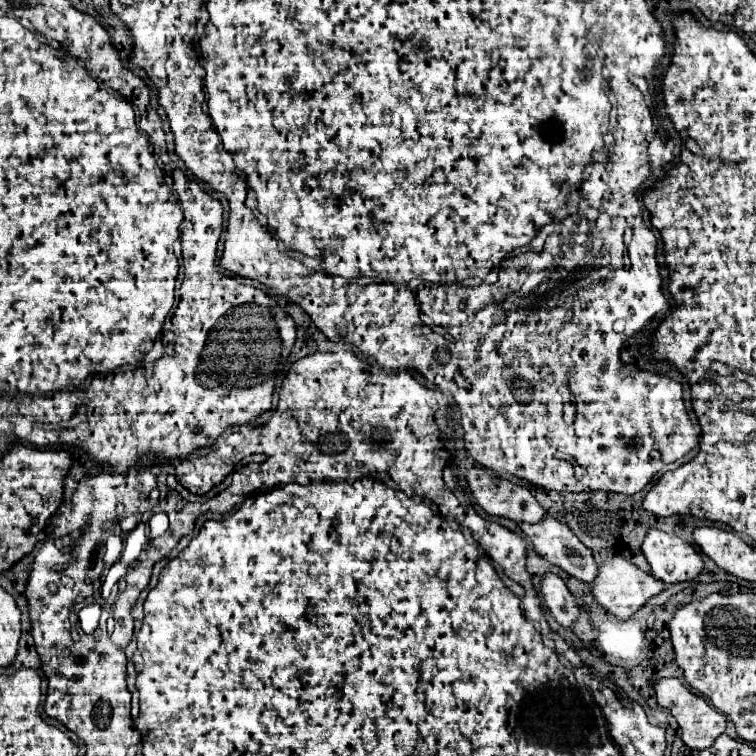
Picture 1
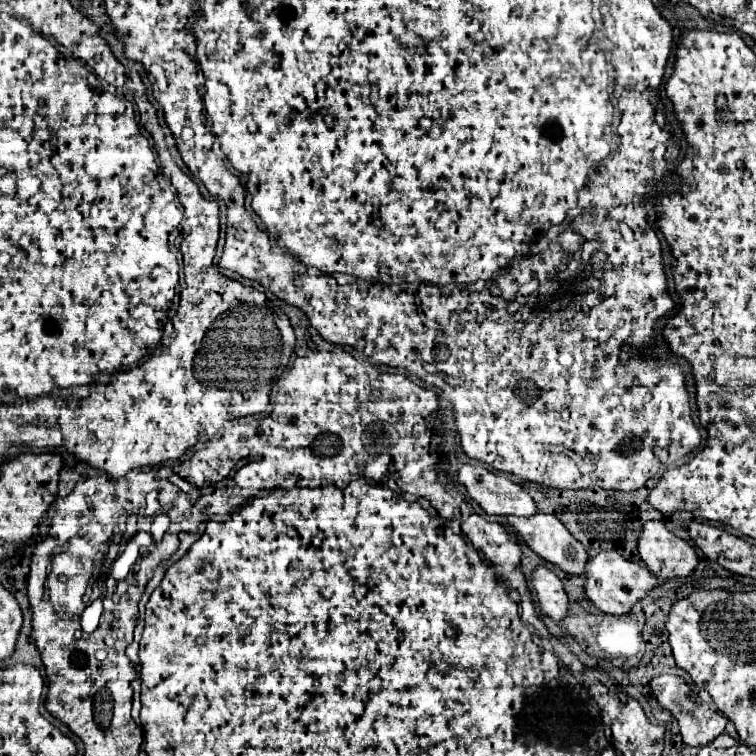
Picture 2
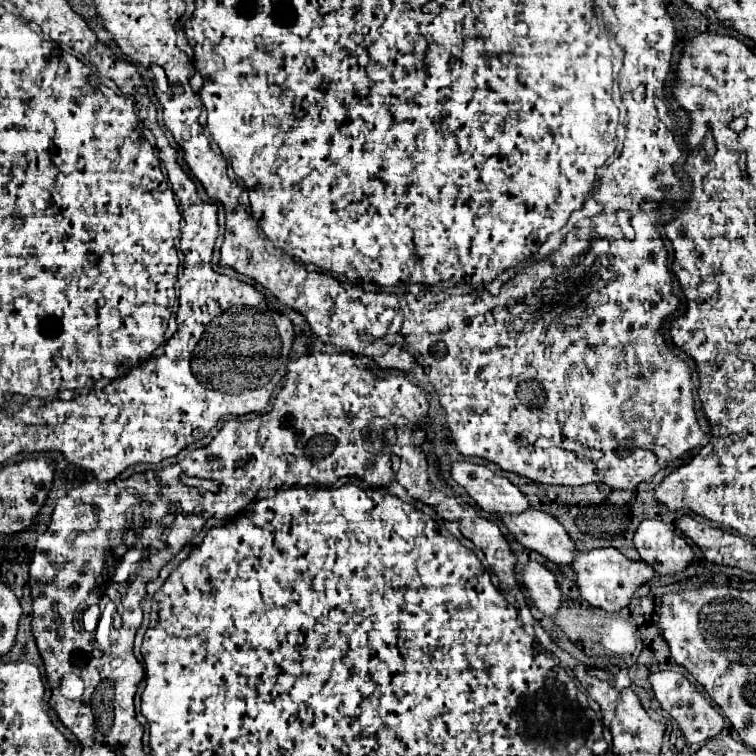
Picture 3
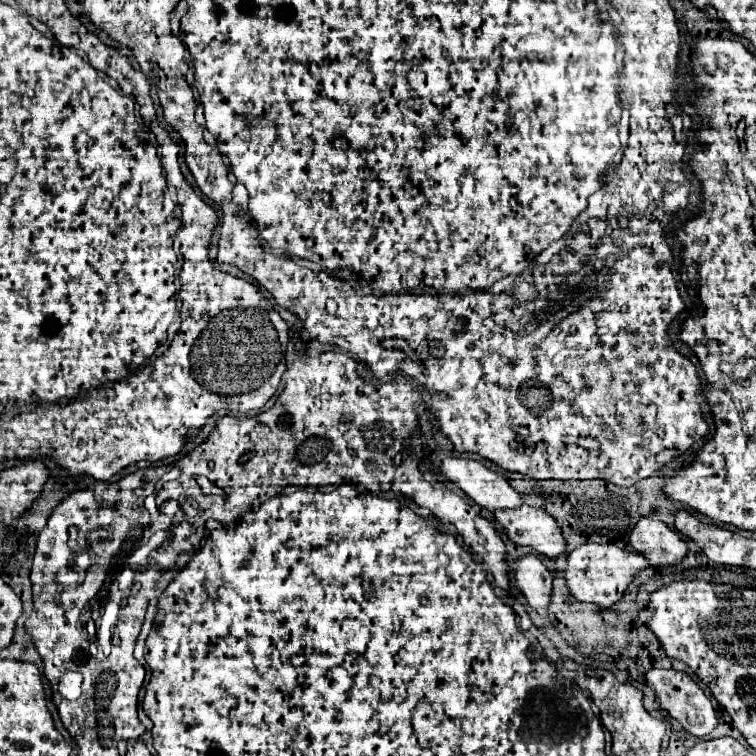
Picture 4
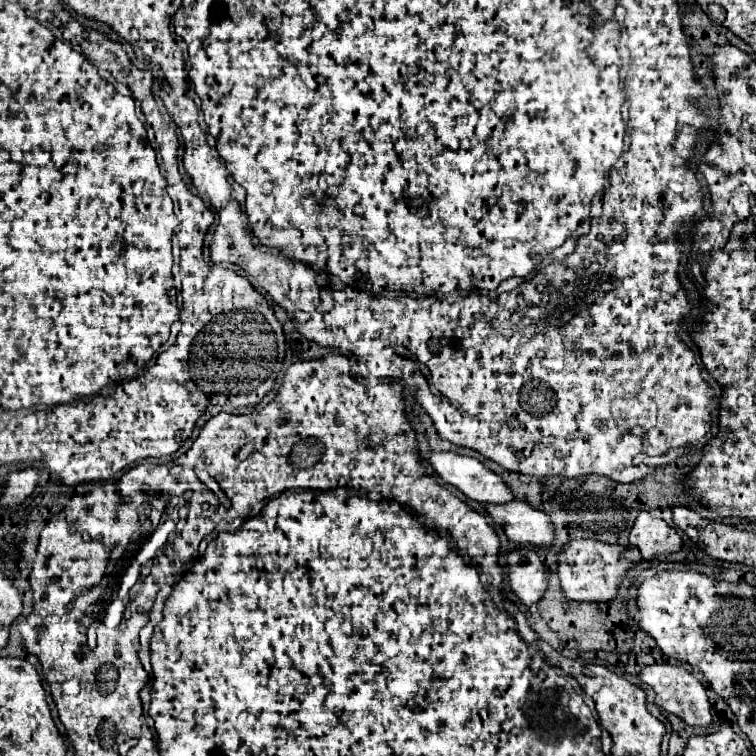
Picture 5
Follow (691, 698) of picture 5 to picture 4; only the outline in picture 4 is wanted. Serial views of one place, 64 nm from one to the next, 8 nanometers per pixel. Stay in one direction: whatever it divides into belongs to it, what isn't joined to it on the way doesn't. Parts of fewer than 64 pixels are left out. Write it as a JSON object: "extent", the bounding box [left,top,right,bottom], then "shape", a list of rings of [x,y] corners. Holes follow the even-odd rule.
{"extent":[646,668,718,738],"shape":[[[652,668],[646,672],[646,682],[656,692],[656,702],[662,710],[666,710],[672,718],[676,718],[690,734],[702,738],[710,734],[718,724],[718,714],[710,702],[710,698],[704,694],[704,690],[698,686],[694,678],[690,678],[686,672],[680,670],[664,670],[664,668]]]}

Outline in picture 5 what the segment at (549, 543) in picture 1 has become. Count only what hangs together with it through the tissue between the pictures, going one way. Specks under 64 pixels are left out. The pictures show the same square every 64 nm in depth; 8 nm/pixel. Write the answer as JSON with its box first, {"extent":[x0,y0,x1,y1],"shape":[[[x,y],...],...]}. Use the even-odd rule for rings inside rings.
{"extent":[484,500,554,548],"shape":[[[512,500],[512,504],[484,504],[484,508],[492,522],[500,524],[506,538],[514,544],[548,548],[554,540],[550,518],[526,502]]]}

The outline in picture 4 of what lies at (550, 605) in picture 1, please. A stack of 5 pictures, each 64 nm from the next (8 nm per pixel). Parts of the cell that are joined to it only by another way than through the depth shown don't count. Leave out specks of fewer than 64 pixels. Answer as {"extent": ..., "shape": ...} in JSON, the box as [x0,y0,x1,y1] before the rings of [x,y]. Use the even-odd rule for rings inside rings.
{"extent":[514,556,552,608],"shape":[[[522,556],[516,560],[514,584],[526,598],[532,608],[546,608],[552,592],[552,574],[548,568],[534,556]]]}

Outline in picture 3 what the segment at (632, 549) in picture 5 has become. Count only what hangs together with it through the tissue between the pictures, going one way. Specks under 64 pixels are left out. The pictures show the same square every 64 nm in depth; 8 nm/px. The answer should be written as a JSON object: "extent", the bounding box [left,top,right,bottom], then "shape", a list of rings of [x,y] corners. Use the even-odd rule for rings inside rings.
{"extent":[572,548,654,612],"shape":[[[596,548],[578,552],[576,560],[572,562],[572,572],[576,576],[576,588],[580,592],[580,598],[606,612],[616,612],[628,606],[634,596],[634,590],[654,576],[654,570],[644,564],[644,560],[628,560],[616,548]]]}

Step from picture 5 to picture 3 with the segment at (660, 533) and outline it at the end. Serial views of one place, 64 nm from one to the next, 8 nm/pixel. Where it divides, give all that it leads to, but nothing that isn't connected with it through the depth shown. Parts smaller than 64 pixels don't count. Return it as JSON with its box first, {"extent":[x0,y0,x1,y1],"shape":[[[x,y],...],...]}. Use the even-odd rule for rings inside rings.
{"extent":[634,520,694,574],"shape":[[[642,520],[634,532],[634,546],[656,574],[680,572],[694,560],[690,544],[660,520]]]}

